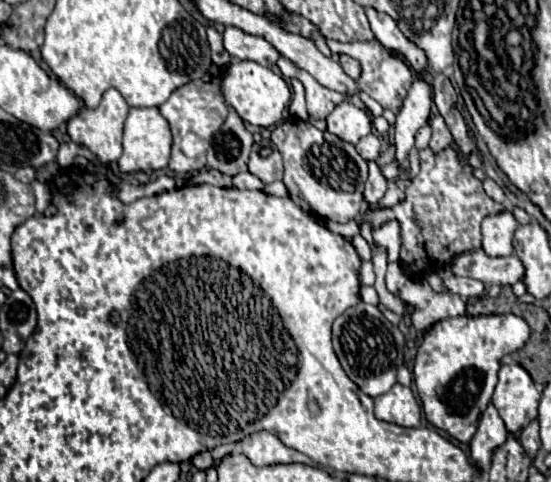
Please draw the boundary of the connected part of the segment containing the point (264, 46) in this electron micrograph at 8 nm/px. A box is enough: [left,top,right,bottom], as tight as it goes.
[224,26,280,66]

